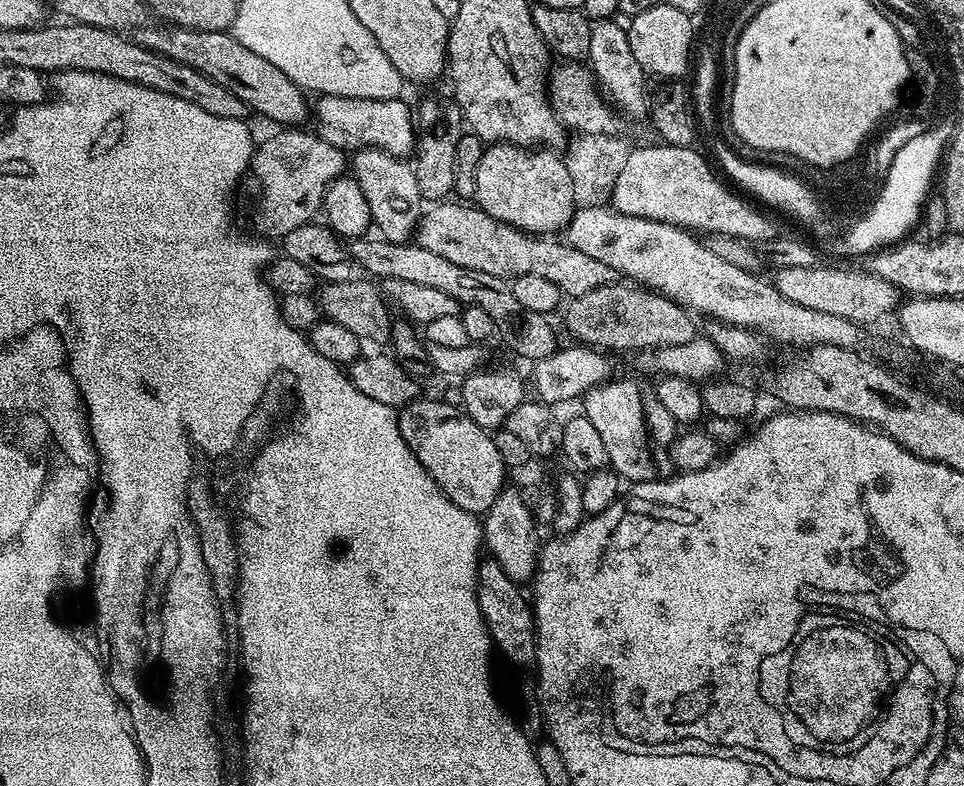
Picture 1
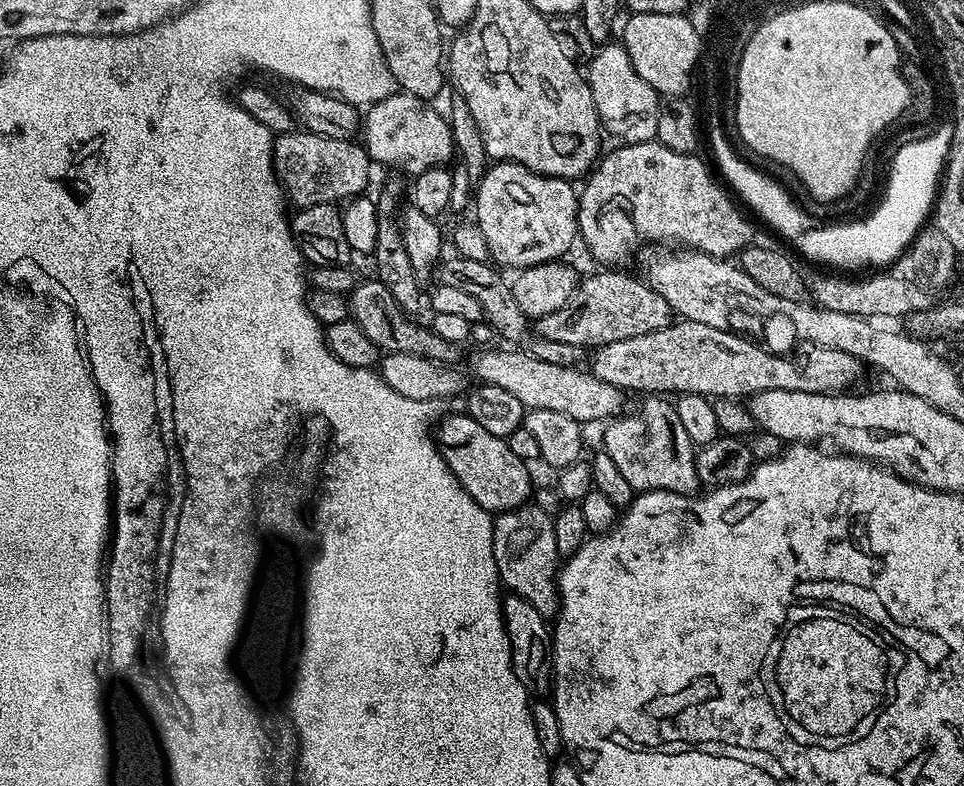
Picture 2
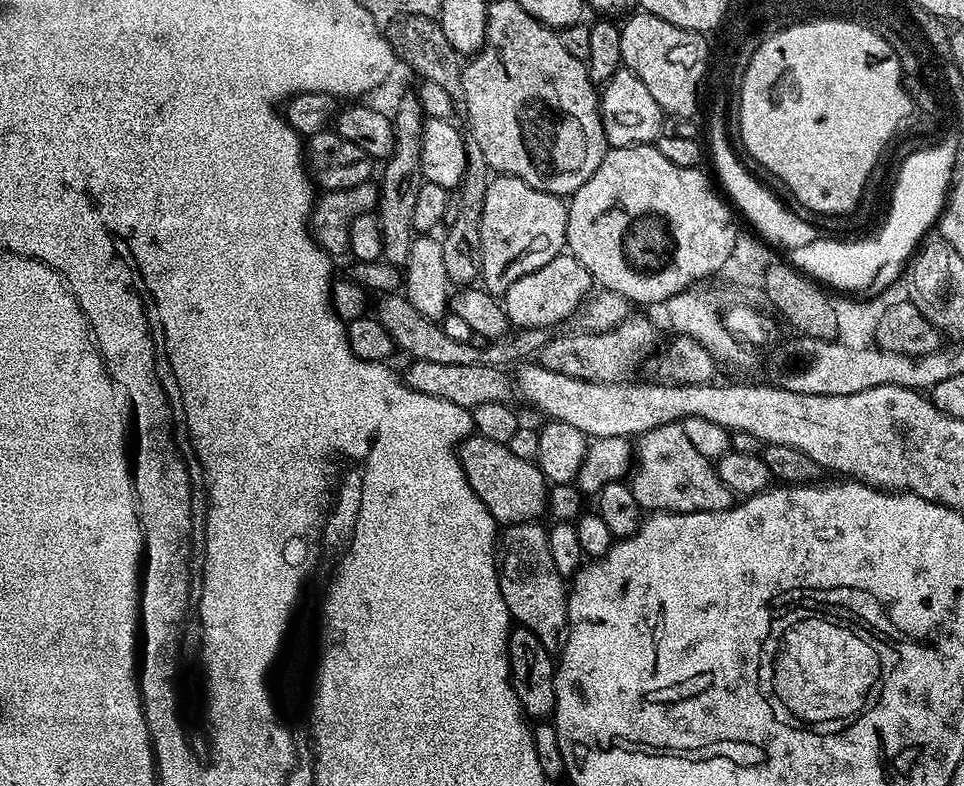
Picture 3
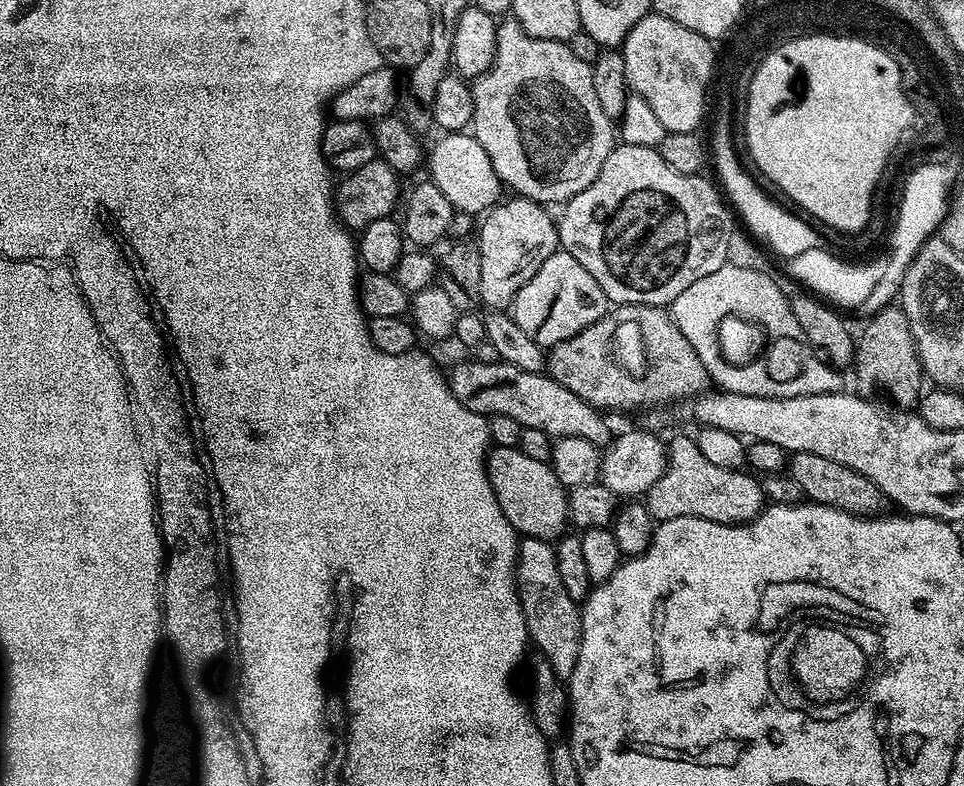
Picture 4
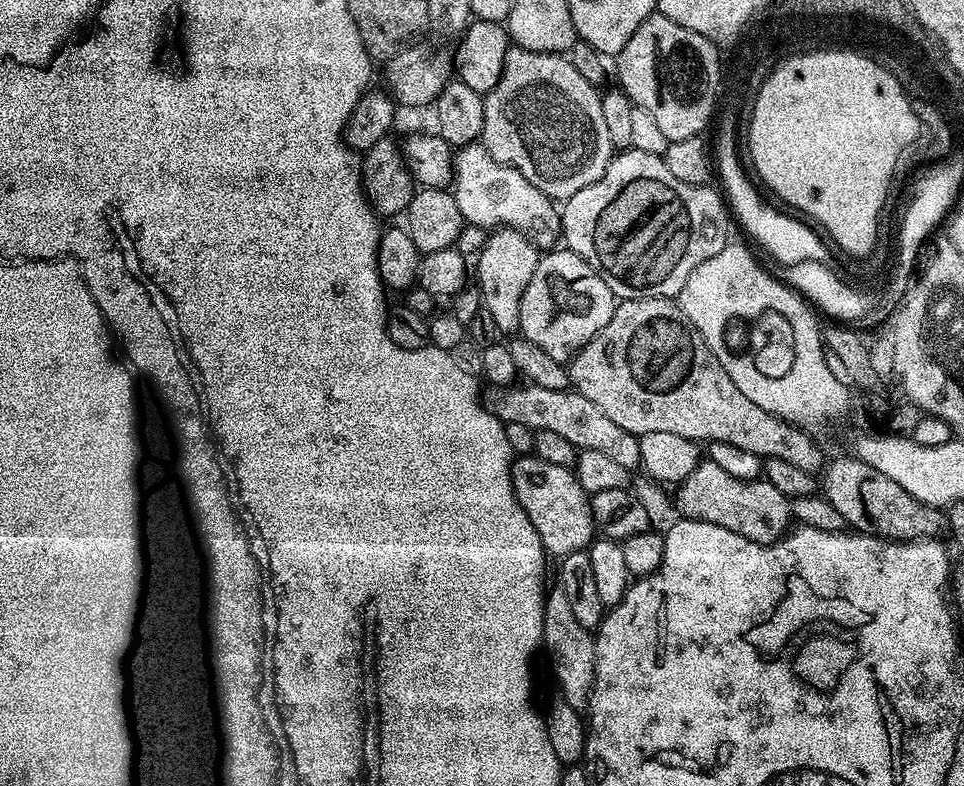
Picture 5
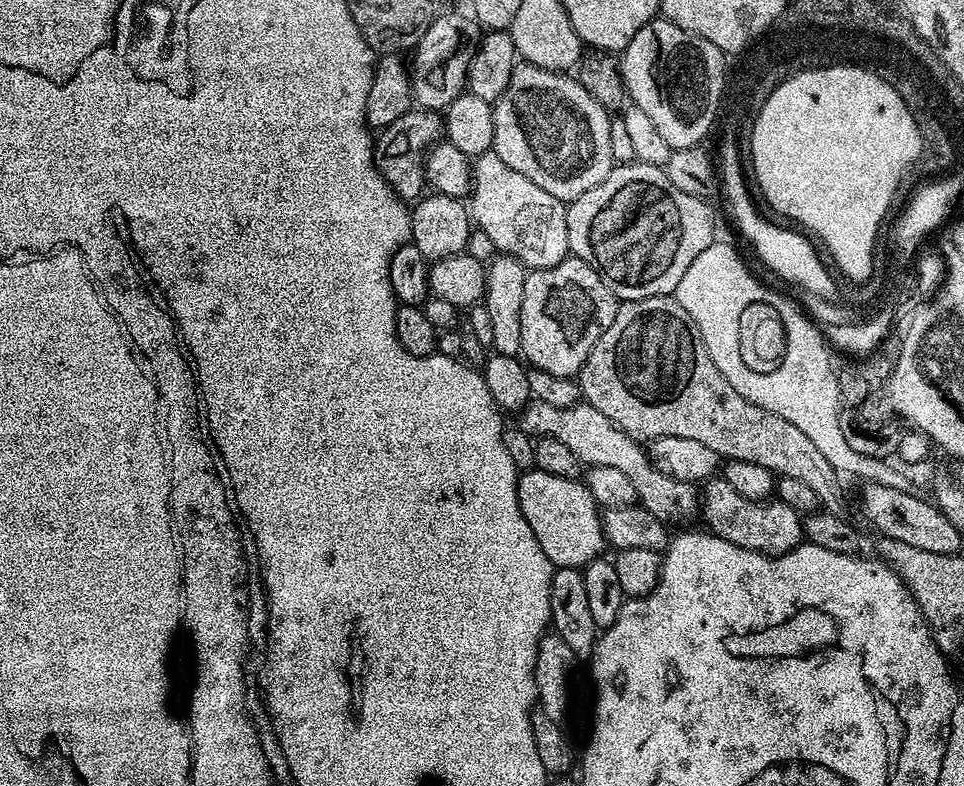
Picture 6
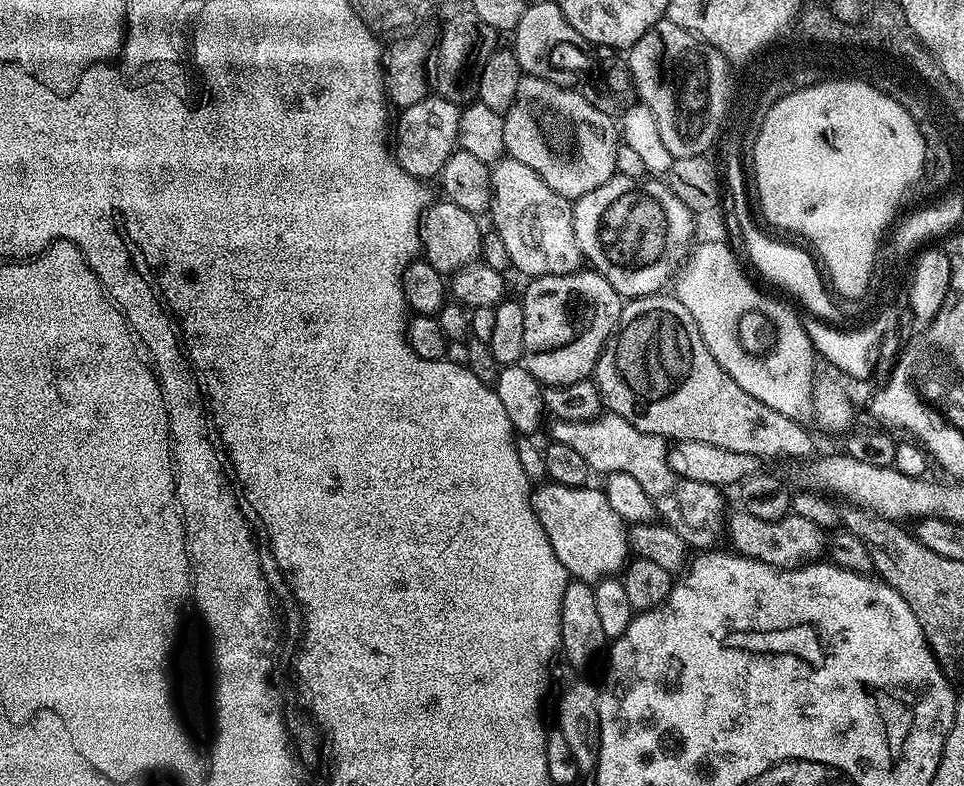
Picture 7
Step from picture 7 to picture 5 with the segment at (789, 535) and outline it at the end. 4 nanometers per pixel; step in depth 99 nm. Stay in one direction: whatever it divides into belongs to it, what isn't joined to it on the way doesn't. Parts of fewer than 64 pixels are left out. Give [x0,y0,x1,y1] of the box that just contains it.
[675,458,793,544]

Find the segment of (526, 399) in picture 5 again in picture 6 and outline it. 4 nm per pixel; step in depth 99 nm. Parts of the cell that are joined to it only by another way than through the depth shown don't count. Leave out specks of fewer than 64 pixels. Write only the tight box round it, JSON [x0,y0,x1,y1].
[519,399,702,526]

